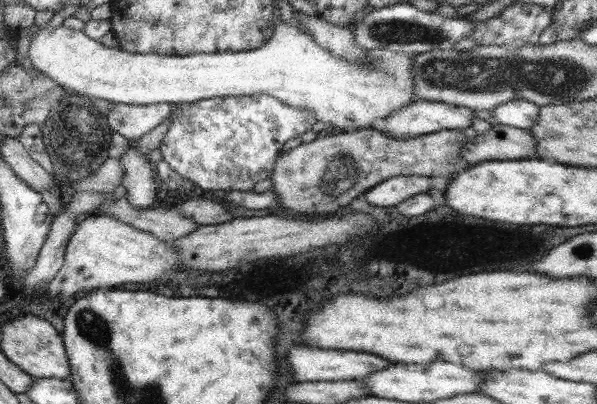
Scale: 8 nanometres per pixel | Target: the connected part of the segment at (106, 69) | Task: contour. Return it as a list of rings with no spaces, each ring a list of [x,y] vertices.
[[[282,21],[275,23],[271,38],[257,49],[235,53],[194,53],[184,56],[129,53],[118,47],[103,46],[94,38],[87,37],[82,30],[67,29],[63,26],[47,29],[45,26],[32,34],[27,58],[33,68],[53,79],[57,85],[66,87],[80,96],[105,99],[110,104],[180,104],[213,97],[269,94],[293,108],[311,110],[315,121],[322,121],[325,127],[343,129],[343,131],[375,127],[379,122],[385,121],[387,114],[416,99],[413,97],[411,58],[407,54],[385,48],[373,49],[367,51],[366,61],[347,63],[343,57],[335,57],[333,53],[319,46],[310,34],[305,34],[295,25]]]

